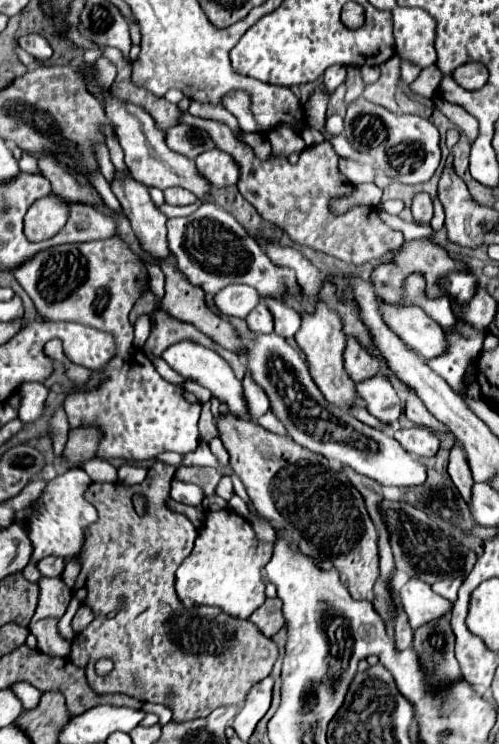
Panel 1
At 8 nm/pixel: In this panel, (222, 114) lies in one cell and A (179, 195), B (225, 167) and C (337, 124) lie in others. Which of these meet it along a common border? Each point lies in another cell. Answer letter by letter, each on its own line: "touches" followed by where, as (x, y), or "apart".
A: apart
B: apart
C: apart

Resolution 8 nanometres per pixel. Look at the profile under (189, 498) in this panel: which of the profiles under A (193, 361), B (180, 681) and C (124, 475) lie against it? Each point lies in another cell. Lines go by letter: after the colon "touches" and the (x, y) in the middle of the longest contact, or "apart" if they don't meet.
A: apart
B: touches (170, 487)
C: apart

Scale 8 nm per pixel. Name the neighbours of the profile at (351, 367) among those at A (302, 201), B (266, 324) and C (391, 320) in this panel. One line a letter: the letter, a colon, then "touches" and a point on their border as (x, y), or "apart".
A: apart
B: apart
C: apart

